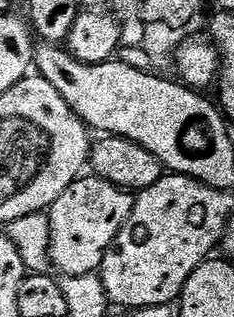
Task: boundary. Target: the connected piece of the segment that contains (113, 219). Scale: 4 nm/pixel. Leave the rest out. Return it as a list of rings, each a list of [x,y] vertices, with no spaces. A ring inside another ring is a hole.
[[[77,177],[74,183],[70,183],[70,187],[66,187],[66,191],[62,191],[62,195],[58,195],[52,208],[47,210],[50,227],[48,252],[53,266],[57,270],[60,268],[65,278],[96,273],[118,231],[122,231],[126,219],[130,219],[135,202],[135,196],[129,190],[120,189],[105,177]]]

